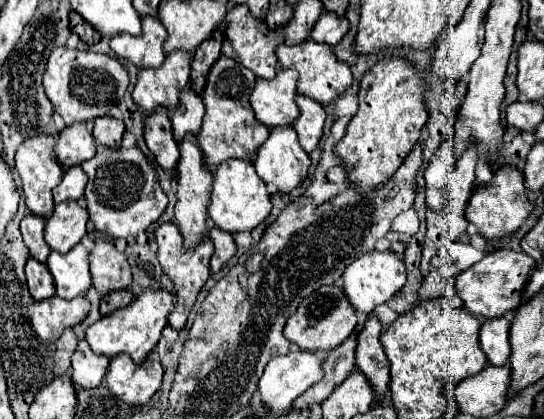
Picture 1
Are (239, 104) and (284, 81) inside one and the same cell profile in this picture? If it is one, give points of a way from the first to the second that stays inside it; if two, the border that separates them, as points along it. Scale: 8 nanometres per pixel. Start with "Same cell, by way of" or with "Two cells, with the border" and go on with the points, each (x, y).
Two cells, with the border (258, 78), (255, 84), (255, 89), (253, 90), (253, 93), (250, 97), (250, 103), (253, 107), (255, 118), (261, 124), (268, 126), (270, 129)

